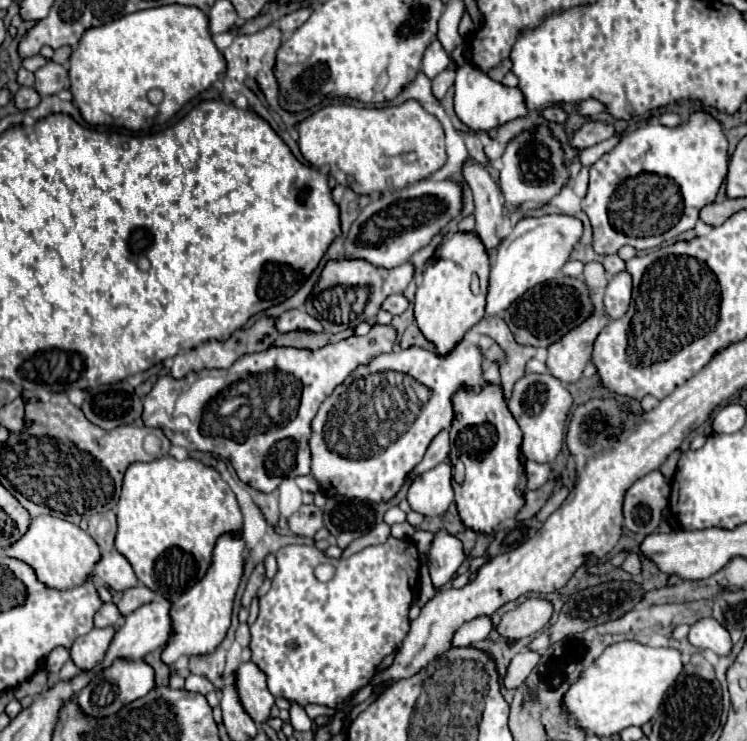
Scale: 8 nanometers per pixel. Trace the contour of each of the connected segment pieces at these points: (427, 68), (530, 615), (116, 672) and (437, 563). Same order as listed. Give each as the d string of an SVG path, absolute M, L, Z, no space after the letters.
M439 40L431 42L429 48L423 54L423 72L425 72L425 76L435 78L447 66L449 66L449 54L443 50Z
M527 598L517 608L507 612L497 626L499 634L511 640L525 638L543 630L553 614L553 604L547 598Z
M119 658L111 666L103 668L101 672L97 672L91 678L91 682L79 692L77 702L81 704L83 712L87 712L89 716L109 716L109 714L121 710L125 704L145 696L153 686L155 686L155 672L143 658L139 658L139 660Z
M443 528L437 530L433 534L431 548L427 554L427 568L431 574L433 586L439 588L445 582L449 582L463 560L465 560L465 552L463 552L461 540Z

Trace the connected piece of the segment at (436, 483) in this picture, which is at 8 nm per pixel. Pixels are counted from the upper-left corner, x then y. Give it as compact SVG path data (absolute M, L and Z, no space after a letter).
M443 462L433 470L417 476L407 492L411 508L423 516L441 516L453 502L451 464Z

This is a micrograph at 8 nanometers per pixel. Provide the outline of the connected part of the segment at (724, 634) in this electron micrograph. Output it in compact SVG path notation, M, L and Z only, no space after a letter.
M711 616L709 618L701 618L695 624L691 624L689 630L689 642L693 646L701 646L701 648L709 648L719 656L725 656L731 652L731 638L729 632Z

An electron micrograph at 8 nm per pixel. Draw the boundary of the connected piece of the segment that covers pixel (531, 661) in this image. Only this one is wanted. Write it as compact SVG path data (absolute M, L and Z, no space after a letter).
M523 650L519 652L511 664L509 664L509 672L507 672L507 678L505 678L505 688L519 688L525 678L531 674L531 670L537 666L539 662L539 654L535 650Z

